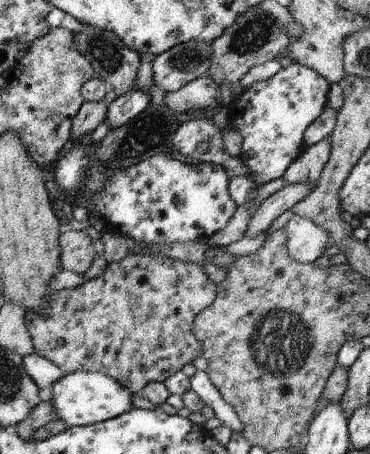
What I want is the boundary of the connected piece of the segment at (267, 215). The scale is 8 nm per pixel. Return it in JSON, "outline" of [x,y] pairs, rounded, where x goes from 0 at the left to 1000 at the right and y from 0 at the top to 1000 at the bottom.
{"outline":[[[819,401],[776,405],[765,416],[727,432],[676,482],[662,520],[686,520],[714,511],[759,471],[819,443],[851,410],[851,405]]]}

